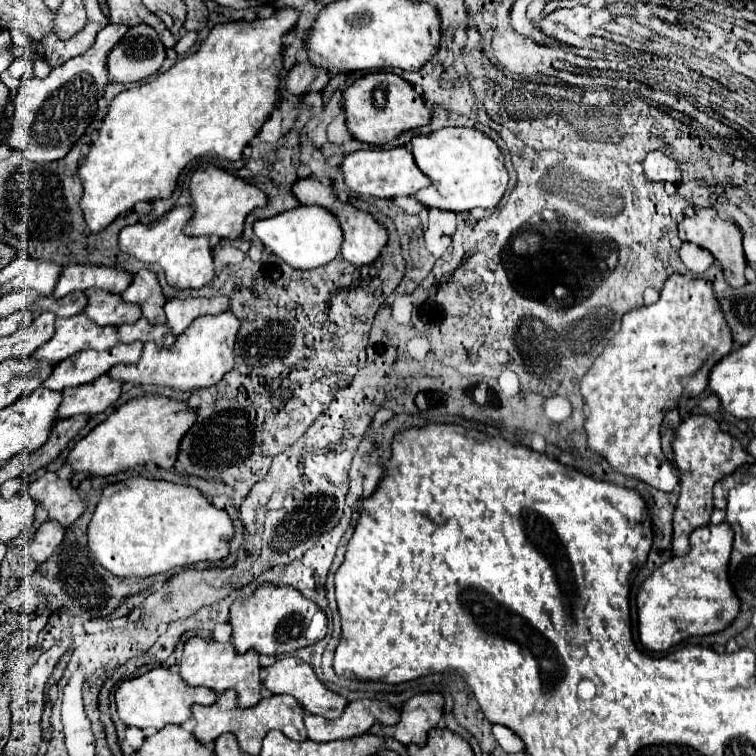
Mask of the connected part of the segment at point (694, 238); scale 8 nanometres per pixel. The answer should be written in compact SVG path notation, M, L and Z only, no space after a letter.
M695 209L695 215L685 217L679 223L679 237L681 241L691 241L707 251L713 253L713 257L717 259L717 263L723 267L725 279L729 281L731 287L743 287L747 283L743 271L745 271L745 253L743 253L743 245L741 245L741 231L733 221L721 219L717 215L715 209Z

